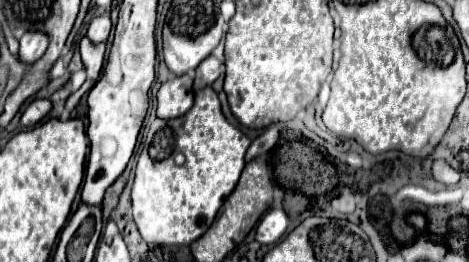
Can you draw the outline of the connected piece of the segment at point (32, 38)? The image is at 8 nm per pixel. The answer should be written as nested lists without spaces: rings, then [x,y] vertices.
[[[26,32],[20,38],[18,58],[32,64],[32,62],[40,60],[40,56],[46,52],[46,48],[48,48],[48,34],[46,32]]]

